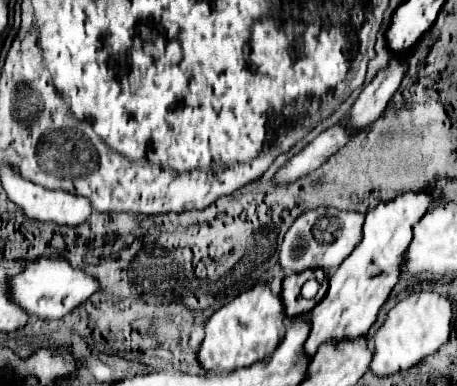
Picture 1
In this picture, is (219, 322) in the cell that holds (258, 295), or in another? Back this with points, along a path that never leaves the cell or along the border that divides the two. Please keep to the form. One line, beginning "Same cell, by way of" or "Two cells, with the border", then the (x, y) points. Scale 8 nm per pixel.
Same cell, by way of (237, 310)

